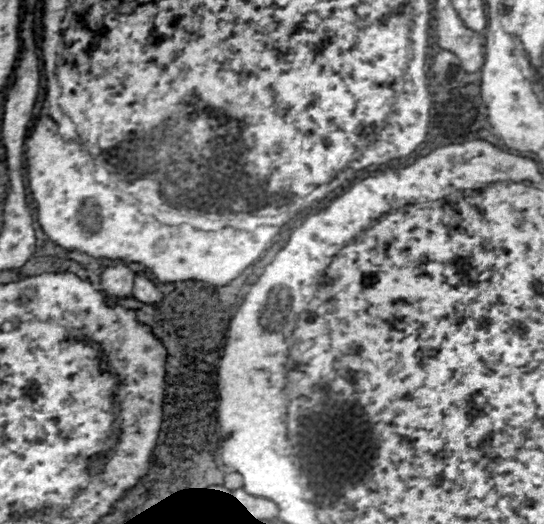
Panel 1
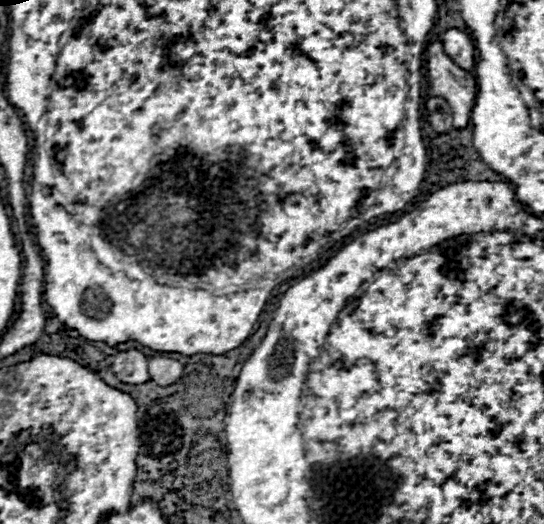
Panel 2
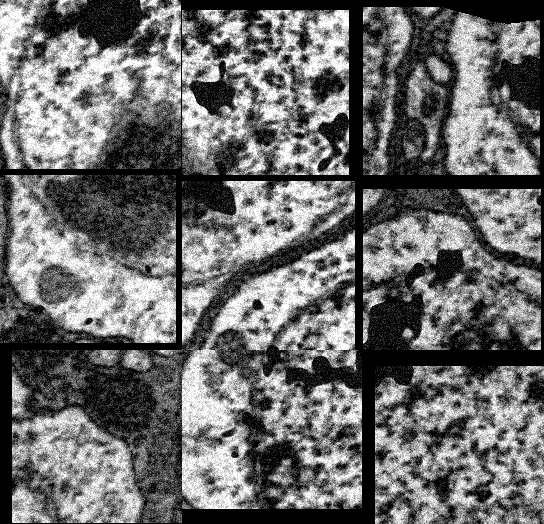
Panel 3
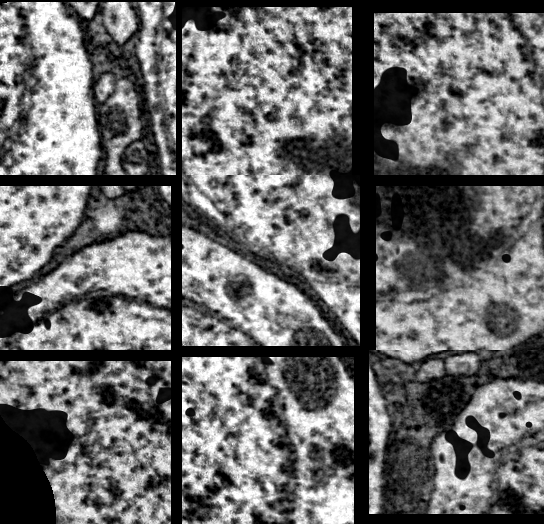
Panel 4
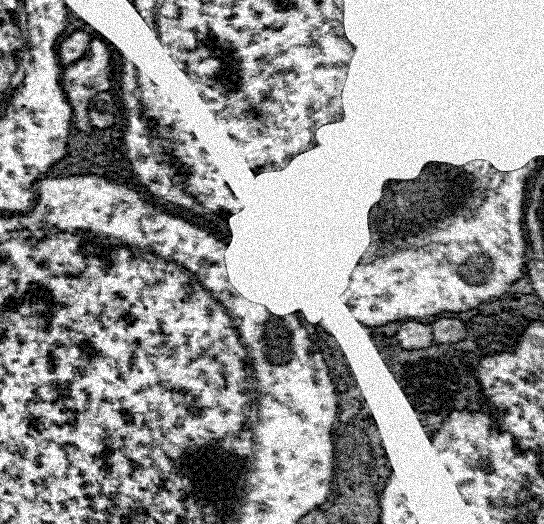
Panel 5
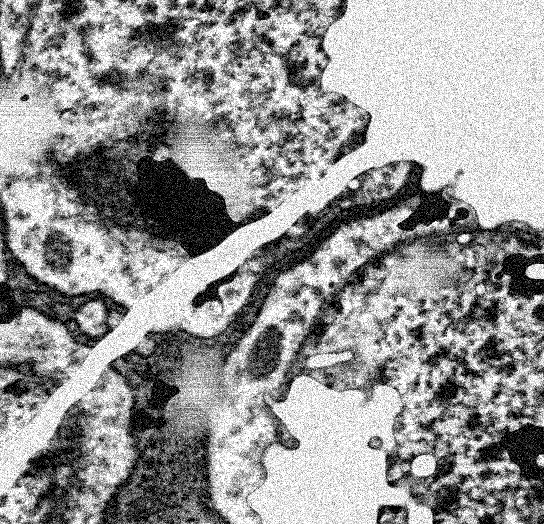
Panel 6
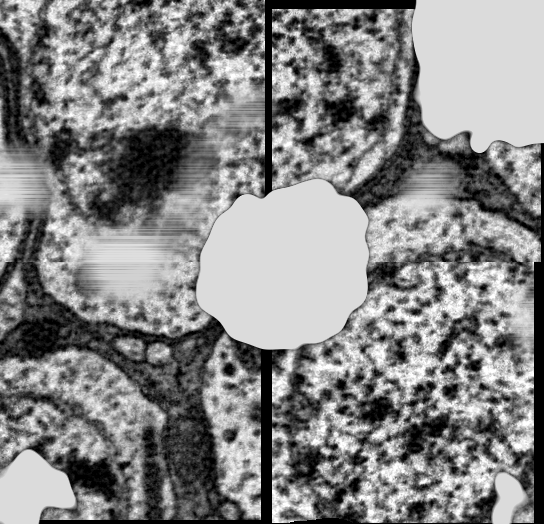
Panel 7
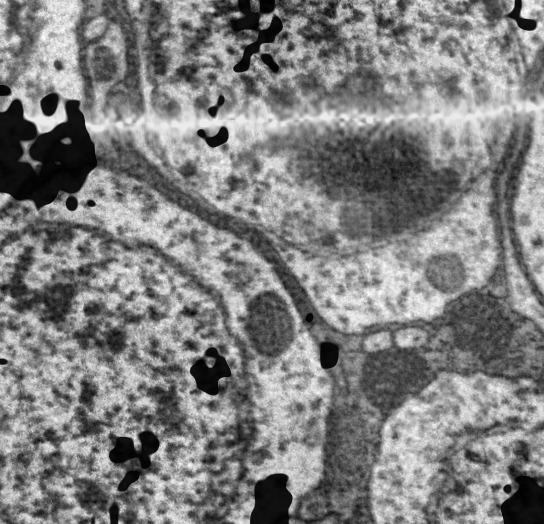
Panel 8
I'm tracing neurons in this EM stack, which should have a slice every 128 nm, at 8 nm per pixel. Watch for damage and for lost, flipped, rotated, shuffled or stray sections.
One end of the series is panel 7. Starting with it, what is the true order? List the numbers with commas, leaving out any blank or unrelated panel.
7, 4, 8, 3, 5, 2, 6, 1

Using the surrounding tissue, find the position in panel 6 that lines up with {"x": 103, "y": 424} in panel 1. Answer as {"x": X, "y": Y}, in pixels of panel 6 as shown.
{"x": 87, "y": 467}

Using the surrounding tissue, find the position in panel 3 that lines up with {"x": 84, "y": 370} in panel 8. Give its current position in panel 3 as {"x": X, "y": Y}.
{"x": 438, "y": 420}

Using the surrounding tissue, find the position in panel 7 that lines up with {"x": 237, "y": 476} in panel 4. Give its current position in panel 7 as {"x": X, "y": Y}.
{"x": 337, "y": 426}

